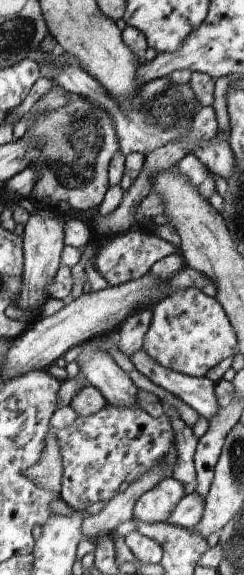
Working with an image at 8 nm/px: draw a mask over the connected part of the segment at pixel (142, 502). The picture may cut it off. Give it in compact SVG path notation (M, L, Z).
M172 476L160 480L136 500L133 520L145 524L166 522L184 496L185 490L179 480Z

